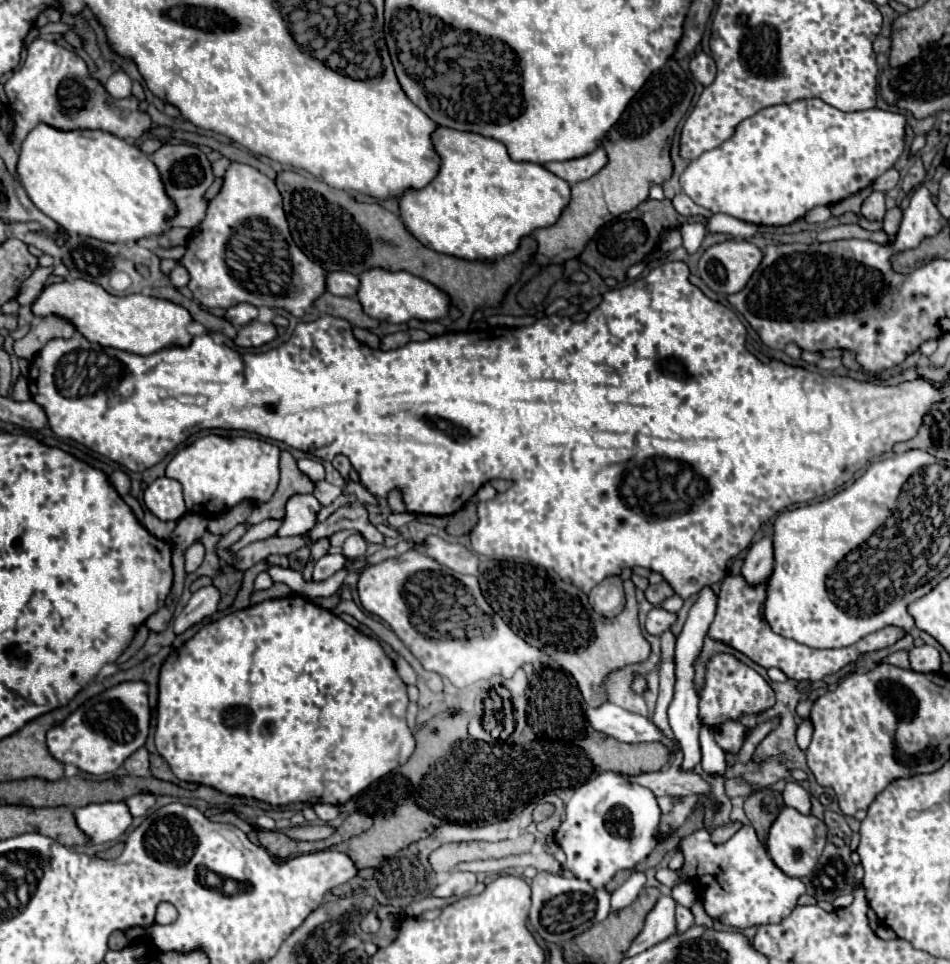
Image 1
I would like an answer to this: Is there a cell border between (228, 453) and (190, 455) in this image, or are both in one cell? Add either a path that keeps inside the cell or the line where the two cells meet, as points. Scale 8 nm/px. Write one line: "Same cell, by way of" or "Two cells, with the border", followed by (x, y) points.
Same cell, by way of (209, 455)

